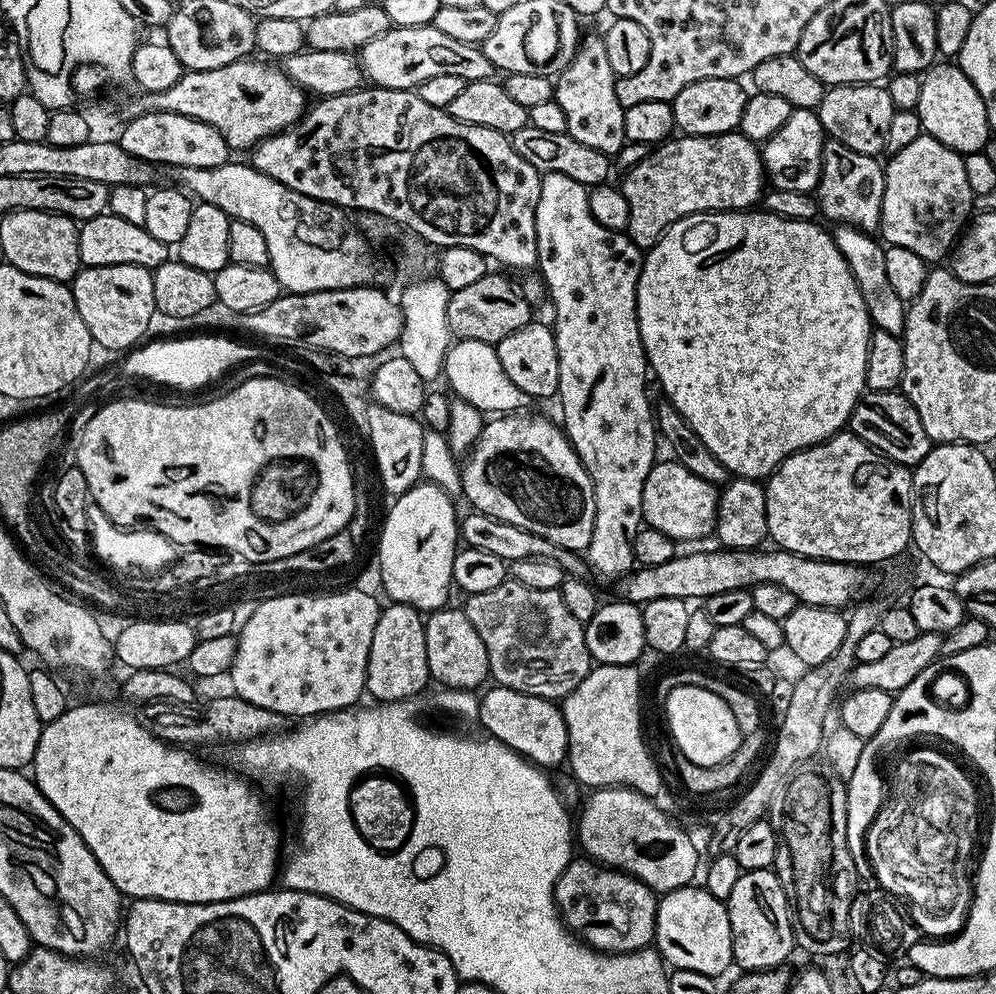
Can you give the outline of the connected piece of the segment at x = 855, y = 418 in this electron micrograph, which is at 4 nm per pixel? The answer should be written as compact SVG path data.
M865 391L860 401L854 406L847 427L855 436L862 438L876 452L882 453L887 460L893 460L905 466L915 466L926 458L926 454L934 447L934 442L926 434L926 426L922 426L922 418L918 418L918 410L905 398L903 391L869 392Z

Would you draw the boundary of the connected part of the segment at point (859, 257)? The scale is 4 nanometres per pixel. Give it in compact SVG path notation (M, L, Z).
M838 224L831 229L838 250L842 250L842 258L846 258L846 266L850 266L850 274L854 274L854 282L858 282L858 290L866 302L868 319L873 328L886 330L886 334L903 337L908 313L906 302L898 298L892 283L886 274L885 245L873 233L863 232L849 224Z

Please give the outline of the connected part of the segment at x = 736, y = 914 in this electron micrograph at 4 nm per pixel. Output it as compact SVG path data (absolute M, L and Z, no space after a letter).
M772 868L753 872L741 871L738 883L726 902L732 935L732 959L735 967L749 972L764 972L767 968L778 968L794 949L792 913L788 910L788 899L782 882Z

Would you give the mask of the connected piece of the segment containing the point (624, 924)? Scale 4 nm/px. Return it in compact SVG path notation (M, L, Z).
M573 858L562 870L554 895L564 927L598 952L637 952L656 939L657 893L628 872L605 868L587 858Z

